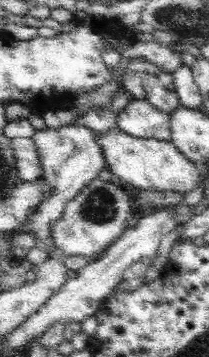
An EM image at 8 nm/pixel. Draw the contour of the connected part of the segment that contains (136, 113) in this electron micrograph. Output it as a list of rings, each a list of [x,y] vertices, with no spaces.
[[[144,100],[129,102],[117,119],[121,133],[129,137],[172,142],[171,116],[156,110]]]

